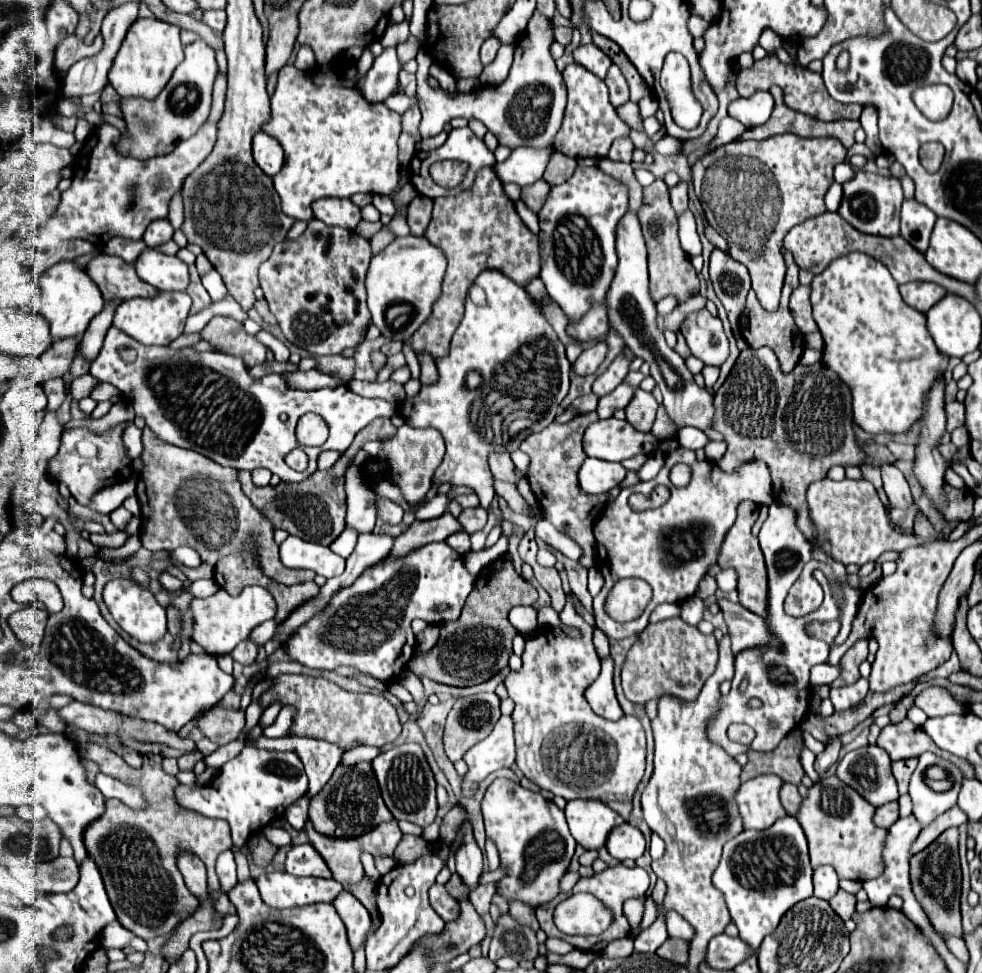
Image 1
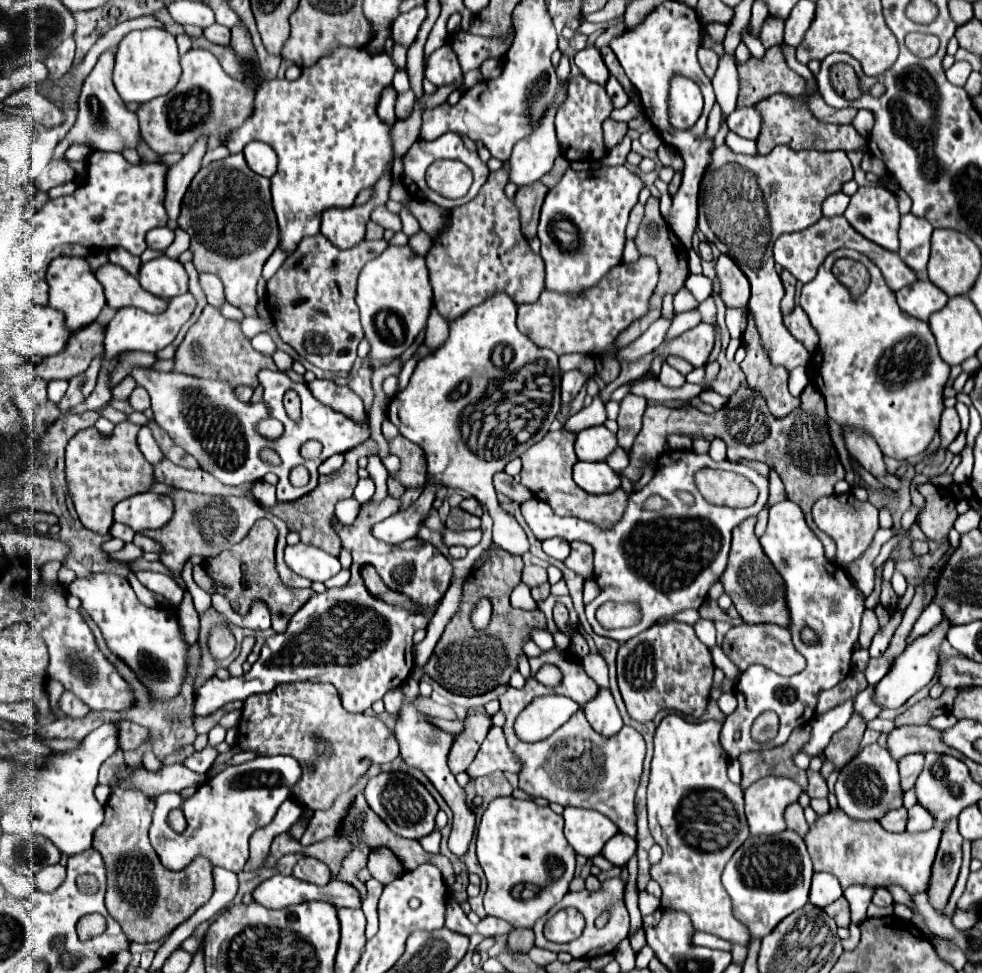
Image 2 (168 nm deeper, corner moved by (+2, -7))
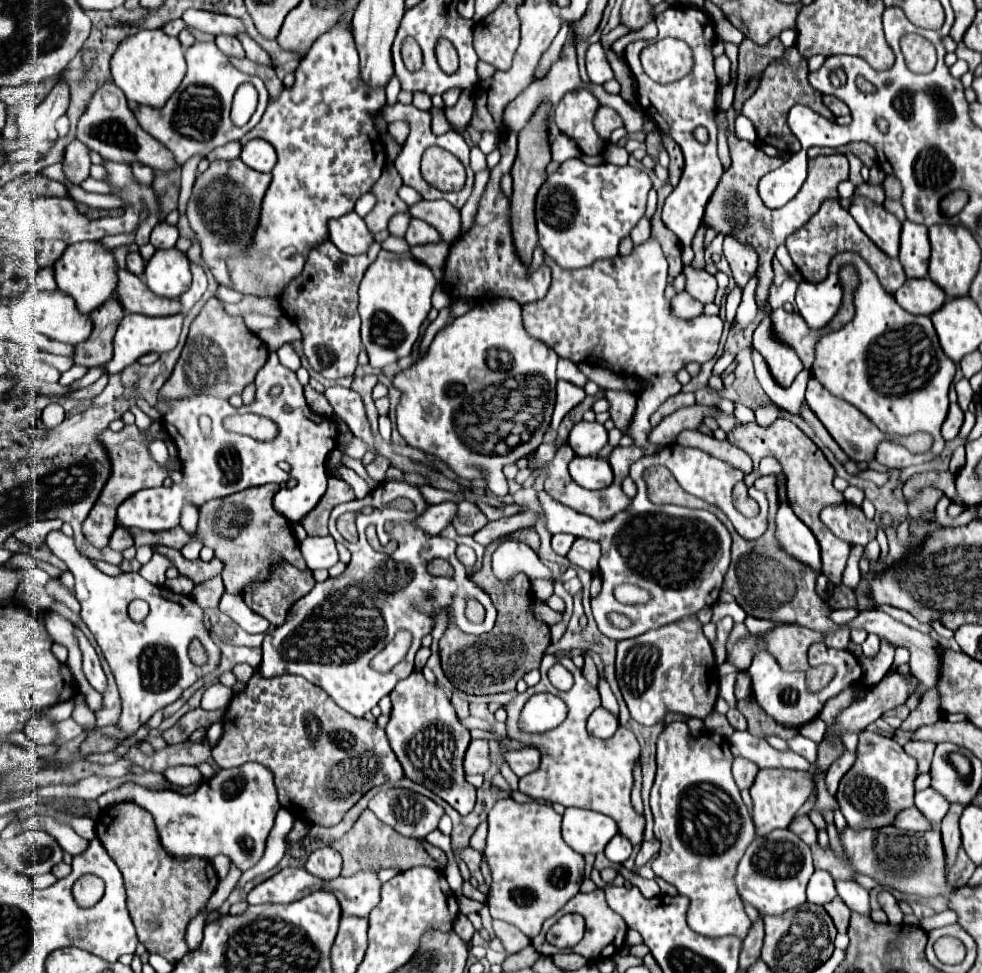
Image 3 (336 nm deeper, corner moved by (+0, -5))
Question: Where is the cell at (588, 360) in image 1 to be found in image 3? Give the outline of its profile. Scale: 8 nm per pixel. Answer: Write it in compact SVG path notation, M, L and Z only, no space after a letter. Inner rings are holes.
M558 380L558 398L556 398L556 408L554 408L554 416L552 416L552 428L556 430L560 420L576 406L584 400L584 390L574 386L572 382L566 380Z

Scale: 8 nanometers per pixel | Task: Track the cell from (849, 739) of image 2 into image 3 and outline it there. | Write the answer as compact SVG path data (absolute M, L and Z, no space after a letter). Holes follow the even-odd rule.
M844 750L842 756L840 756L840 758L838 758L830 768L828 768L828 772L826 772L826 784L828 784L830 794L836 794L840 778L842 778L850 768L852 768L854 760L856 760L856 754L850 752L850 750Z

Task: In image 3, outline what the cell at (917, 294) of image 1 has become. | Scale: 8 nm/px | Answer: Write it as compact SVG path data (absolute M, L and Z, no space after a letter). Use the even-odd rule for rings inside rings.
M928 276L906 280L894 298L906 312L922 316L934 314L946 302L946 294Z

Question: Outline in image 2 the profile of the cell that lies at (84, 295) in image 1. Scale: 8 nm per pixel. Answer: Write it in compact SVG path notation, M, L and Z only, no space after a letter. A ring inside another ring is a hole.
M78 256L54 258L48 266L46 280L50 284L50 302L48 302L48 306L52 306L52 308L66 314L66 326L72 332L92 324L98 318L102 306L106 304L102 284L96 280L96 276L94 276L94 272L92 272L86 258L78 258Z

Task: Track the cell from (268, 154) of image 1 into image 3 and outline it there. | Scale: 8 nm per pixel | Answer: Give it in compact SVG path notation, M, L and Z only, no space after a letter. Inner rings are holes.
M250 140L240 154L242 162L258 172L272 172L274 164L276 164L276 154L274 148L268 142L262 140Z

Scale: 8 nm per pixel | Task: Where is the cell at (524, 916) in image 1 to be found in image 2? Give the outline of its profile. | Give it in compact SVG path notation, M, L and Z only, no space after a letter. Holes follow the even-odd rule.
M514 928L508 936L508 952L528 952L534 946L534 932L528 928Z

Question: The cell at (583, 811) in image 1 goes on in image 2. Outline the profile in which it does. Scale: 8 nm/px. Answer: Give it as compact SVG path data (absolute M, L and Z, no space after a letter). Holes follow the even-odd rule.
M564 808L564 836L568 844L586 858L602 852L604 844L618 832L616 824L596 810Z

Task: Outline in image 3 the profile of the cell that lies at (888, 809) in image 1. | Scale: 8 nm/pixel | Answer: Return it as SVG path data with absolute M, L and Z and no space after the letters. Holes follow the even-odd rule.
M912 806L912 808L906 808L902 810L896 820L894 820L894 826L896 828L902 828L902 830L930 830L932 826L926 822L926 818L922 818L922 814Z

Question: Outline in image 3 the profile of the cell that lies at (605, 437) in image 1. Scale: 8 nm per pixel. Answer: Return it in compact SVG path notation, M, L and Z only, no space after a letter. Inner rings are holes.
M578 422L568 436L570 448L576 456L596 456L608 442L608 432L598 422Z

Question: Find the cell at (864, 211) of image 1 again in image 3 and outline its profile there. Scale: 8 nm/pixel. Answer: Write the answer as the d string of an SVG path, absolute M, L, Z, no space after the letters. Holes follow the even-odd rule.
M856 196L848 212L878 248L882 248L888 256L898 256L900 220L894 214L890 214L882 204L866 196Z

